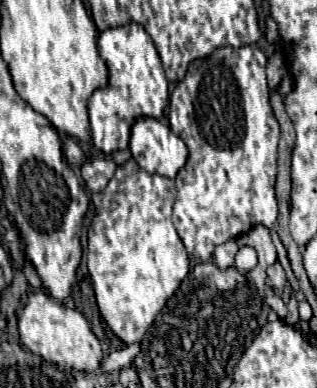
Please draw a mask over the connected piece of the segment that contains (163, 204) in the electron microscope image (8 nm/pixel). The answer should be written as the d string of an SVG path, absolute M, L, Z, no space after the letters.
M129 159L125 165L117 167L113 179L103 189L103 193L93 195L93 203L95 217L89 227L87 269L93 281L99 313L121 341L125 341L127 345L139 343L145 331L151 327L155 315L163 309L167 299L181 285L181 279L185 279L185 275L189 273L187 251L171 221L171 209L175 203L175 183L163 175L151 175L143 171L133 159Z

